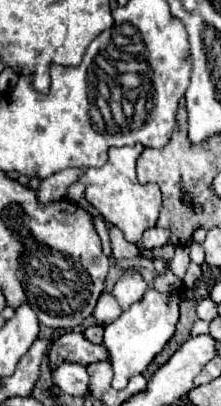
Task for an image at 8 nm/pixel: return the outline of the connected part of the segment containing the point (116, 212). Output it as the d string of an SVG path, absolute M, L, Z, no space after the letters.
M123 146L123 148L109 148L109 160L101 168L87 168L81 176L79 182L85 184L85 198L89 204L93 204L101 216L117 226L123 234L125 240L137 244L141 240L141 234L147 228L153 228L159 218L159 208L161 208L161 192L157 184L139 184L135 176L135 160L143 152L143 146Z

